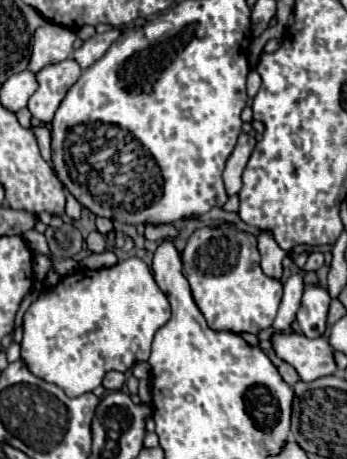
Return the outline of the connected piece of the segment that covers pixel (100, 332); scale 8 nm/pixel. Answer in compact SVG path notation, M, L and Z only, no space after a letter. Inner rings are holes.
M131 257L113 267L95 271L81 267L77 273L63 277L57 287L43 291L39 299L27 309L23 317L21 357L37 377L55 383L65 391L67 397L79 397L99 387L105 373L125 373L135 363L147 361L153 335L169 321L169 317L169 301L153 281L151 269L141 259Z

